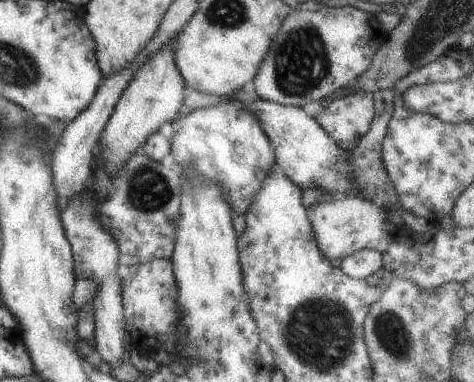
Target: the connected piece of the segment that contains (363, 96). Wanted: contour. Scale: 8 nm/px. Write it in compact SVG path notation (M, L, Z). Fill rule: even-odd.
M362 91L336 98L332 102L327 100L322 103L323 110L317 114L316 123L332 136L332 140L336 144L340 144L346 151L352 151L364 137L364 134L367 134L372 127L372 122L375 118L373 102L374 93Z

